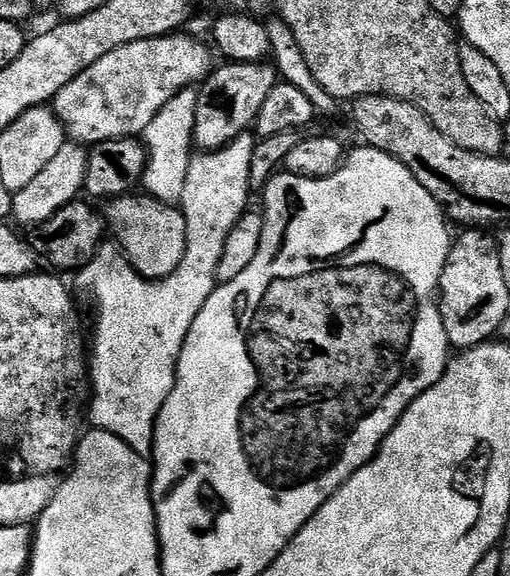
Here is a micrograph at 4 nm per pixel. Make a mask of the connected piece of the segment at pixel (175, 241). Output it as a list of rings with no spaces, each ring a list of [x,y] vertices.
[[[131,192],[113,199],[107,205],[110,207],[104,210],[104,218],[109,229],[111,226],[118,237],[117,245],[121,253],[129,258],[136,272],[140,272],[145,278],[167,278],[172,276],[172,272],[176,272],[176,268],[180,268],[180,260],[184,260],[186,218],[181,209],[139,194]]]

